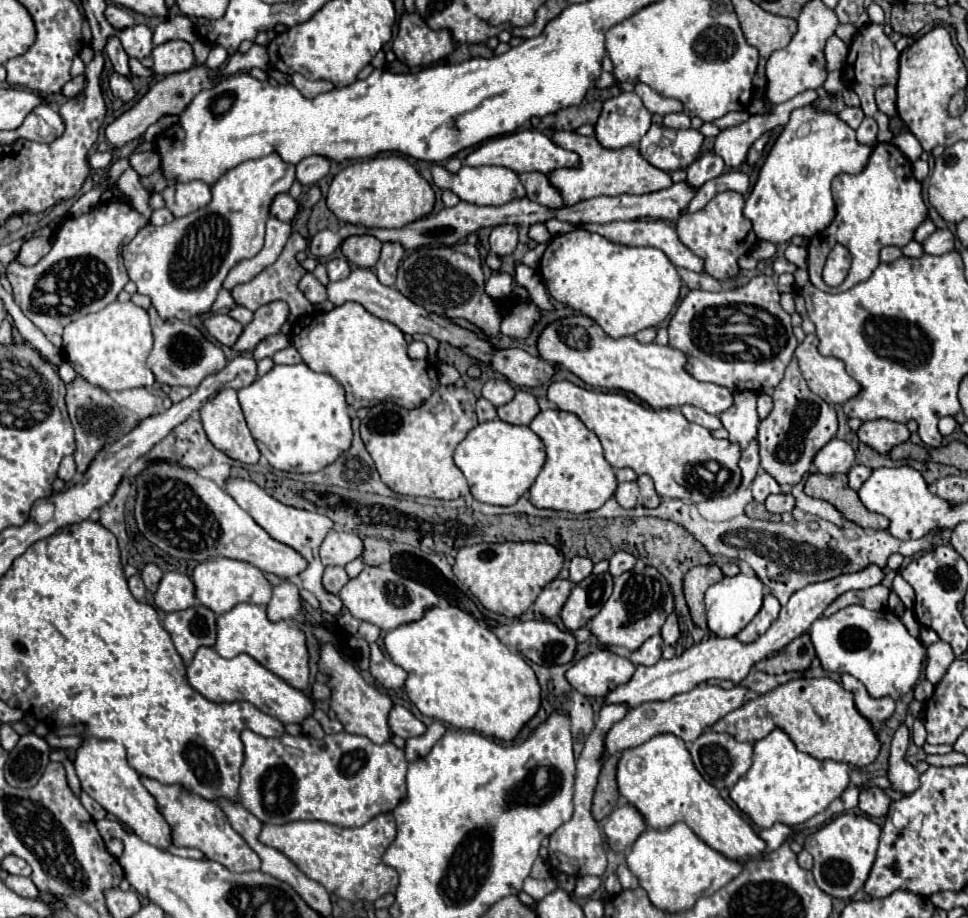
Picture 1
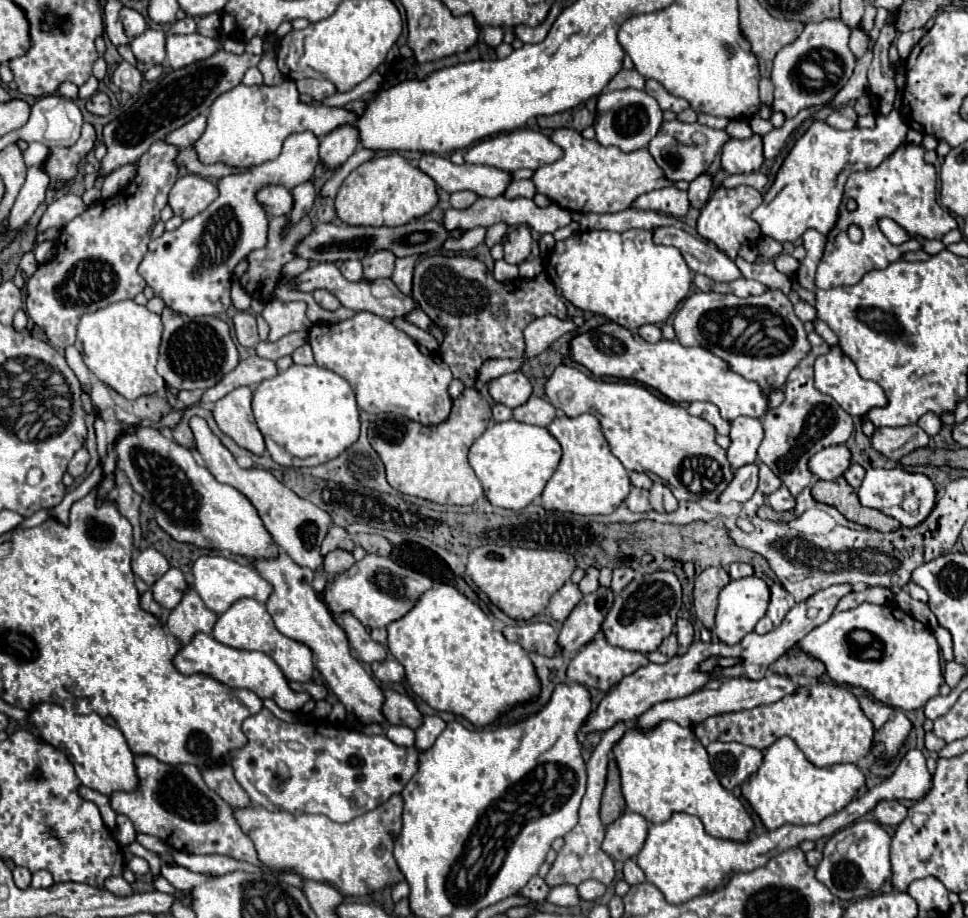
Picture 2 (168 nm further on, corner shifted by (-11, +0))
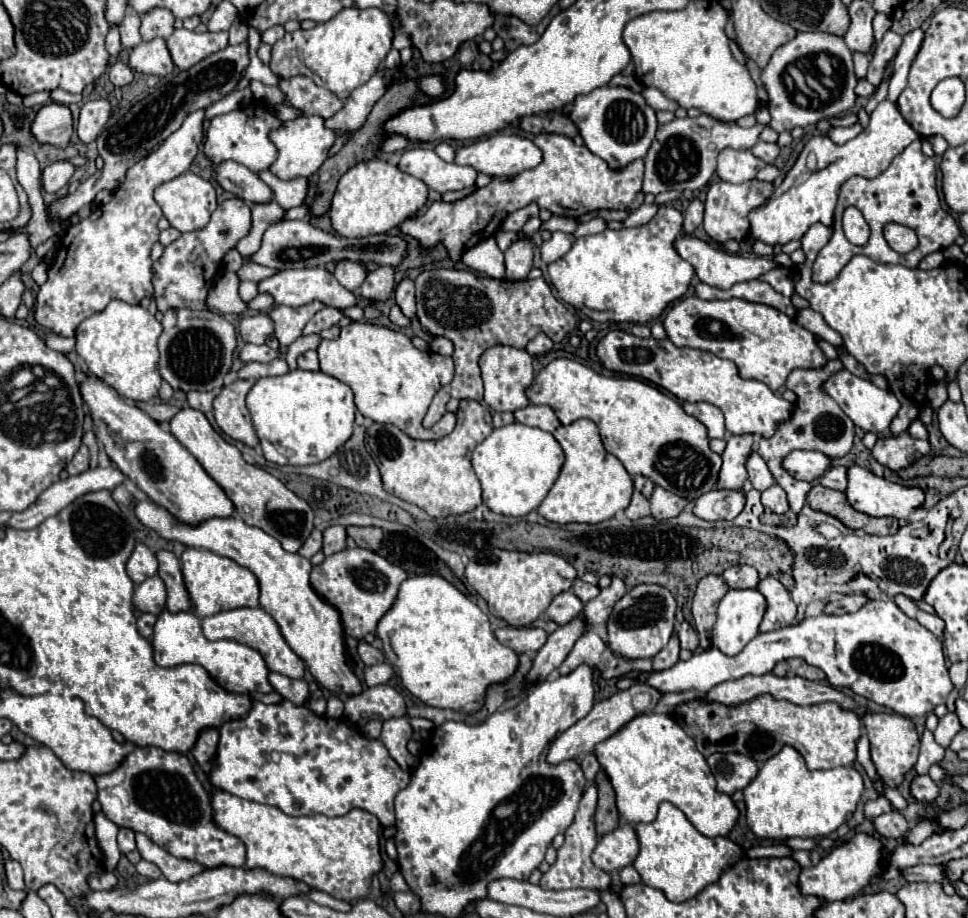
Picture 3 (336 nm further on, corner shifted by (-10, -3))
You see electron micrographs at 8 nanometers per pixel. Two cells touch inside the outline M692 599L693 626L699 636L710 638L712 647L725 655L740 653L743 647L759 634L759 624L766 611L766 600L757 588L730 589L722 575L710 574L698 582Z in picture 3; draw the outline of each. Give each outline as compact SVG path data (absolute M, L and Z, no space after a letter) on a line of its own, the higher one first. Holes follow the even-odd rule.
M710 574L698 582L692 599L693 626L699 636L711 637L716 622L719 600L727 594L728 585L722 575Z
M728 588L727 594L718 603L716 622L710 637L712 647L729 656L740 653L743 647L759 634L759 624L763 620L766 607L765 597L757 591L757 588Z

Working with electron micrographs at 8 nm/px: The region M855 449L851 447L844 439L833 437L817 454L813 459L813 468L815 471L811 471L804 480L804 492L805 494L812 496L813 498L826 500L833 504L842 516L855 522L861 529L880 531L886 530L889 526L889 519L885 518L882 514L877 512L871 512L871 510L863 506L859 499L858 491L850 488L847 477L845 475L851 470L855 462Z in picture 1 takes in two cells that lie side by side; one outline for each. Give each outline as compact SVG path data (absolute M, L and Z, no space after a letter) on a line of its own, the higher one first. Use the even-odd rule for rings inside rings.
M833 437L813 459L815 471L825 475L846 475L855 462L855 449L844 439Z
M811 471L804 480L805 494L833 504L842 516L861 529L880 531L889 526L889 519L863 506L858 491L850 488L844 475L825 475Z

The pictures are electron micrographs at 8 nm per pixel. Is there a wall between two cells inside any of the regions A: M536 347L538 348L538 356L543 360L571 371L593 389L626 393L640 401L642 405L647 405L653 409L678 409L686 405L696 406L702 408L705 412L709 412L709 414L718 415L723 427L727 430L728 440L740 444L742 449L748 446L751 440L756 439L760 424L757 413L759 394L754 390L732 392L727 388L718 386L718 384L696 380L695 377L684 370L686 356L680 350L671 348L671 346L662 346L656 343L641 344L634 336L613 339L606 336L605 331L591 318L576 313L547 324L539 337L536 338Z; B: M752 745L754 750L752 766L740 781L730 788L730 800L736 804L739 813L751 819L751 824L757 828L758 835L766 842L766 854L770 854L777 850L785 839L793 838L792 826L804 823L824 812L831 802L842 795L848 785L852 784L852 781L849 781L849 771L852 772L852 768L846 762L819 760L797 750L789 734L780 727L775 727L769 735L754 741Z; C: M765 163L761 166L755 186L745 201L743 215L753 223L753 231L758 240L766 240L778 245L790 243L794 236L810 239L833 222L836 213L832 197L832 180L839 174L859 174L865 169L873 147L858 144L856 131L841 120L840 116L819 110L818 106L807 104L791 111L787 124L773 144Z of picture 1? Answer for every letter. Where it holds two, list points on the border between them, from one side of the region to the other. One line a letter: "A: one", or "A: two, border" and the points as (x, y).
A: two, border (732, 392), (732, 403), (730, 406), (717, 414)
B: two, border (790, 827), (785, 823), (776, 822), (769, 827), (758, 830)
C: one

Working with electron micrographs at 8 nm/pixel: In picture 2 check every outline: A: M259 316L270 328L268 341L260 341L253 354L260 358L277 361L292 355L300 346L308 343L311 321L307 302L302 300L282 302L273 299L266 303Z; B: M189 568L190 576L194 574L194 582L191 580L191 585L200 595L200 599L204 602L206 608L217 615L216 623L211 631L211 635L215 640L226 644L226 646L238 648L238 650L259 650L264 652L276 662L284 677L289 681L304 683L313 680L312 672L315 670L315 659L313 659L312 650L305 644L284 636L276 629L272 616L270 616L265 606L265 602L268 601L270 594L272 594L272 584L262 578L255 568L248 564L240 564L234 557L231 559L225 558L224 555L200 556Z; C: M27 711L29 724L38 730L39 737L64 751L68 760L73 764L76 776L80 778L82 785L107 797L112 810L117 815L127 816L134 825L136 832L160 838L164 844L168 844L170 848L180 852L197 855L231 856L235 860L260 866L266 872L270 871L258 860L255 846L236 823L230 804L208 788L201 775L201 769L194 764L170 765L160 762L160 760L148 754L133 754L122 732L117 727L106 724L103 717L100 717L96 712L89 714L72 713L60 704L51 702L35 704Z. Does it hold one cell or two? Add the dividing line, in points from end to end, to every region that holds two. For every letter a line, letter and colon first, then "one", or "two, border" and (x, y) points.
A: two, border (308, 331), (291, 331), (276, 341), (268, 341)
B: two, border (264, 603), (251, 597), (243, 597), (234, 601), (217, 615)
C: two, border (135, 755), (133, 766), (137, 778), (136, 787), (131, 791), (114, 791), (108, 798)

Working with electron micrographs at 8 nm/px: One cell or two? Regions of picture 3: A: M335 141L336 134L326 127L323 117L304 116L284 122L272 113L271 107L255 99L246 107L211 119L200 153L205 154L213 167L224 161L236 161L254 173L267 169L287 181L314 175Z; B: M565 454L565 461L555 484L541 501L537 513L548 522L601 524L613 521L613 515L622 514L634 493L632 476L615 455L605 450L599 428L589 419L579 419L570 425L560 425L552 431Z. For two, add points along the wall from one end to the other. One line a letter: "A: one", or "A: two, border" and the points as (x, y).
A: two, border (284, 122), (269, 133), (270, 141), (275, 146), (277, 155), (268, 169)
B: one

